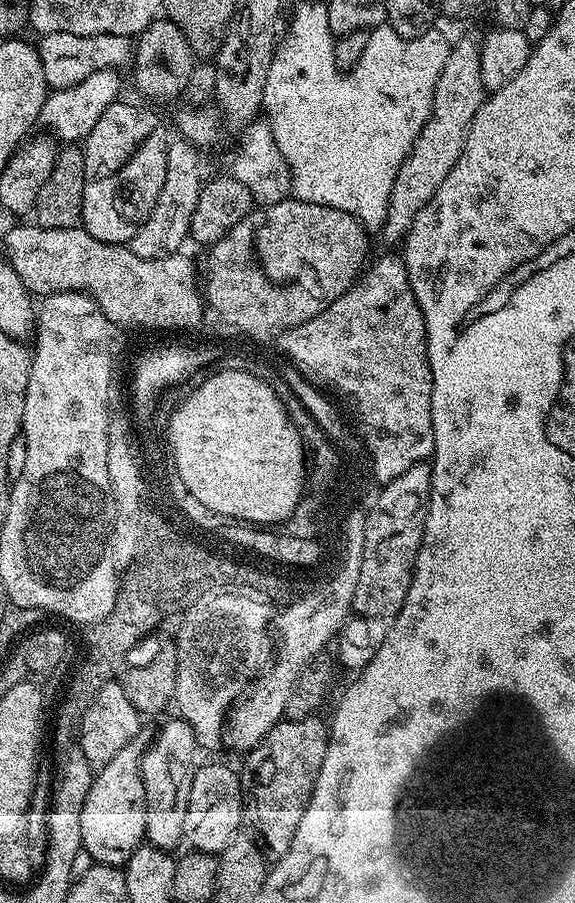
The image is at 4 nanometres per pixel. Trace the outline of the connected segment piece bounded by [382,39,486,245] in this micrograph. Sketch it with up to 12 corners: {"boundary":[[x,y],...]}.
{"boundary":[[479,39],[448,49],[382,229],[403,241],[486,98]]}

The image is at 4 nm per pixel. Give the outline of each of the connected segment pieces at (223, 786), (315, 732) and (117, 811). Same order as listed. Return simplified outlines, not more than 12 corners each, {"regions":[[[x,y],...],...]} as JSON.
{"regions":[[[220,762],[199,765],[183,830],[219,855],[237,837],[244,786]],[[281,720],[247,753],[246,804],[265,861],[308,808],[329,725]],[[147,735],[93,775],[82,848],[115,868],[145,843]]]}

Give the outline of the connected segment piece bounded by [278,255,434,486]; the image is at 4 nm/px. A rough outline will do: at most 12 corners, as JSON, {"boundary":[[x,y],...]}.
{"boundary":[[384,256],[278,348],[383,486],[432,456],[426,322]]}

